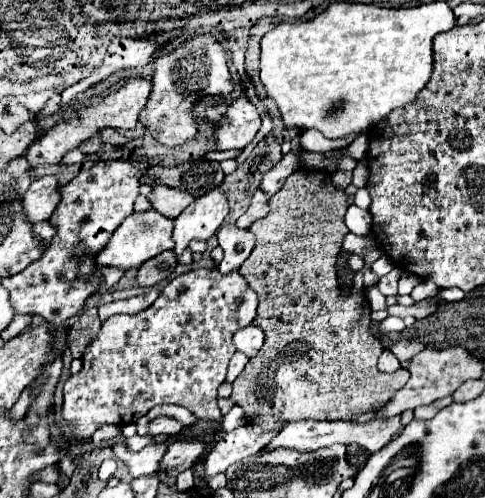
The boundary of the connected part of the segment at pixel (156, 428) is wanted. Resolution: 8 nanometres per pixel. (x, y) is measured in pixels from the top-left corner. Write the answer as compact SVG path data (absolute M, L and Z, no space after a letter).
M158 417L150 423L150 433L152 435L168 435L168 437L176 437L180 435L184 429L184 425L172 417Z

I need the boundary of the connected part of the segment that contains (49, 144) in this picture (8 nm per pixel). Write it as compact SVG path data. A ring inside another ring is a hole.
M132 79L124 87L120 87L116 93L106 95L98 105L94 105L94 107L82 107L82 109L70 113L68 117L58 119L56 125L50 131L46 131L44 135L40 135L40 139L30 145L28 155L26 155L28 163L32 167L38 167L42 163L60 163L62 157L68 151L76 149L82 141L88 141L92 137L96 137L102 129L108 129L108 127L122 129L122 131L134 129L136 123L138 123L138 115L144 109L148 97L150 97L150 89L152 89L150 81L146 81L146 79Z

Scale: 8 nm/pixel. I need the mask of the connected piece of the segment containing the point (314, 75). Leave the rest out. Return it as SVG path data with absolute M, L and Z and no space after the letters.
M446 1L418 7L384 9L364 3L330 3L320 15L302 23L280 23L262 37L260 79L282 113L288 127L318 129L328 139L366 131L392 109L414 101L432 73L432 39L456 27L456 17Z

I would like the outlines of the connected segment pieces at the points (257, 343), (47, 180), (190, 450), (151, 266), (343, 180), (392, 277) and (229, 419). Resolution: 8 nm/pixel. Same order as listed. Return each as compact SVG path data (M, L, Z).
M248 325L244 329L240 329L236 335L234 335L234 345L238 351L246 353L248 357L254 357L260 347L264 343L264 331L256 325Z
M54 175L40 177L30 185L30 189L26 191L26 197L24 197L24 213L32 223L50 219L56 205L60 203L58 187L60 185Z
M178 439L170 443L170 449L166 451L160 467L166 467L168 475L174 477L190 469L198 461L198 457L204 453L204 449L206 449L206 443L200 439Z
M168 249L168 251L164 251L164 253L160 253L158 257L146 261L146 263L140 267L136 279L138 279L140 287L152 287L152 285L164 281L164 279L174 271L176 265L178 265L178 257L174 255L174 251Z
M337 170L332 174L331 179L335 187L345 189L351 183L352 171Z
M394 267L388 275L384 275L378 283L378 289L382 295L398 295L398 279L400 279L400 267Z
M232 407L228 411L228 415L224 415L222 419L222 429L224 431L232 431L234 427L240 427L240 425L246 425L246 415L244 415L244 409L242 407Z

